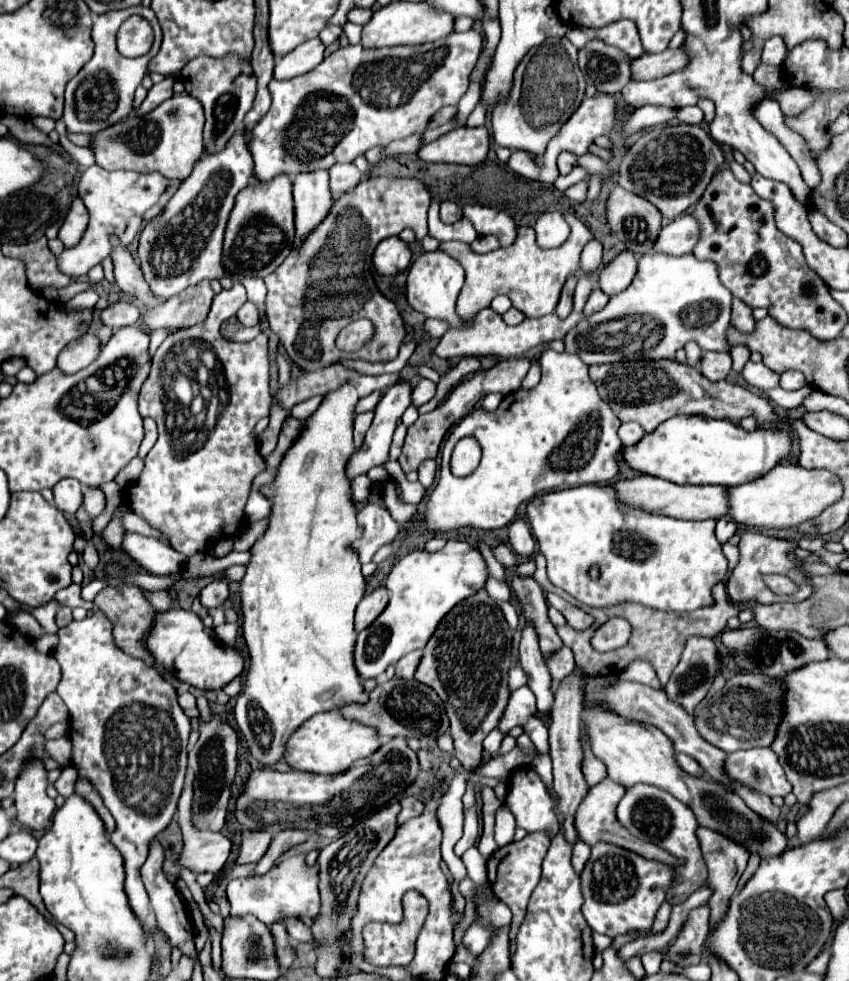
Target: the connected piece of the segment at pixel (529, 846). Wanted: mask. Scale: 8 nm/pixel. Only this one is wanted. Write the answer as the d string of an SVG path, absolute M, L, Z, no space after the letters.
M544 831L528 833L522 841L500 847L488 859L488 865L486 865L486 869L488 869L488 883L490 883L492 891L494 891L494 895L512 909L513 919L510 923L510 947L516 947L516 943L514 943L516 941L516 929L524 921L528 899L530 899L534 887L540 881L540 871L542 871L540 865L542 865L542 859L544 859L548 847L550 847L550 835L544 835Z

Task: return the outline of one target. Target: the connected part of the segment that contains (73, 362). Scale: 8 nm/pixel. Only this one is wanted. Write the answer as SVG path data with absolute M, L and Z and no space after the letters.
M86 333L84 337L68 343L68 347L64 347L64 351L60 351L56 367L64 375L72 375L72 373L88 367L98 357L100 347L102 347L100 339L96 335Z

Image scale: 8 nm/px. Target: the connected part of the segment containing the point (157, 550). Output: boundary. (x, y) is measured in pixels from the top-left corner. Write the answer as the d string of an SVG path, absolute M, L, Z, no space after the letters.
M130 531L124 535L122 549L140 567L144 567L146 571L150 571L154 575L172 575L172 573L180 571L188 561L186 555L180 555L172 547L168 547L156 539L144 537L144 535L130 533Z

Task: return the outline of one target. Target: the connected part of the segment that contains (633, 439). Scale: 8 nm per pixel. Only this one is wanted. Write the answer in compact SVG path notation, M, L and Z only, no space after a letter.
M622 423L620 429L618 429L618 435L620 435L622 445L626 447L626 445L638 443L646 435L646 431L638 423Z

